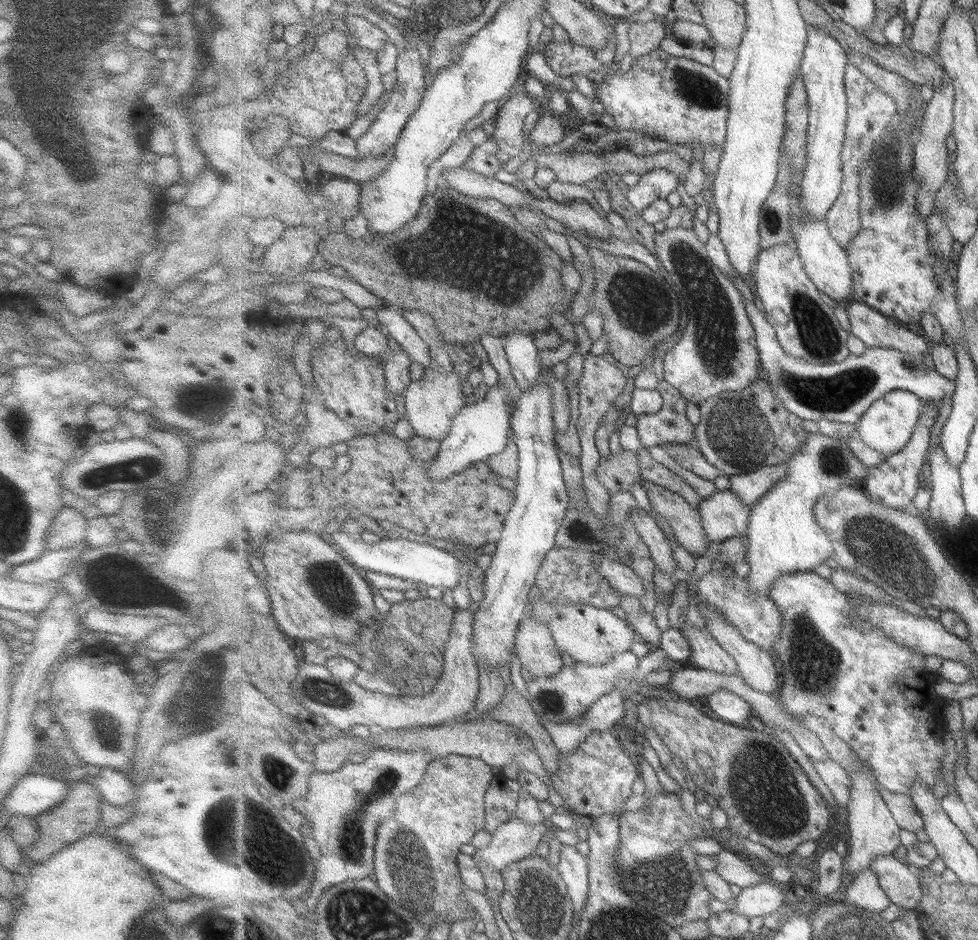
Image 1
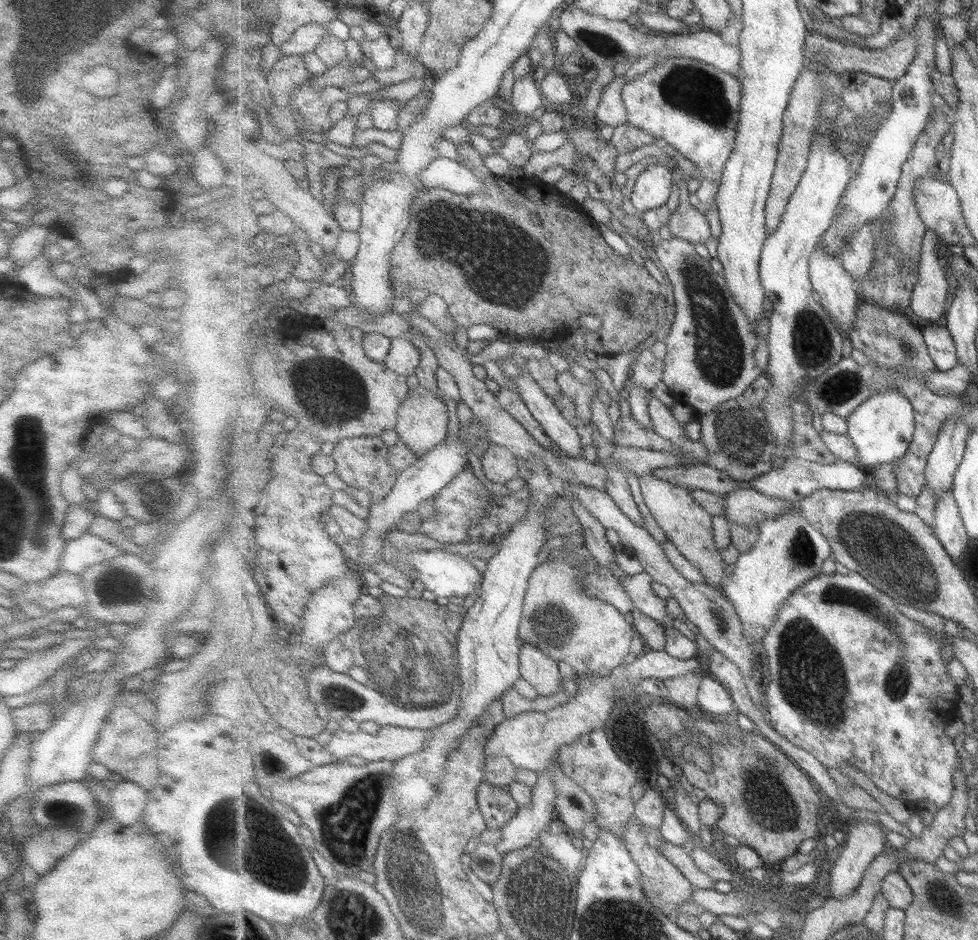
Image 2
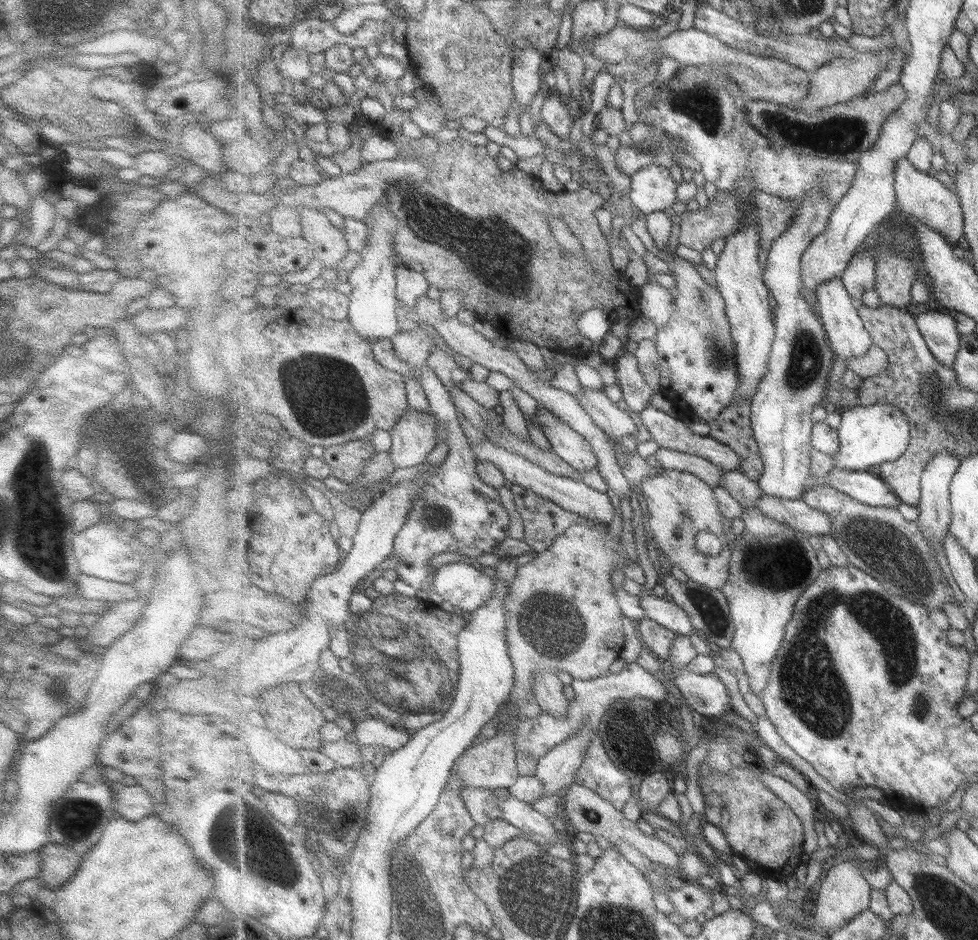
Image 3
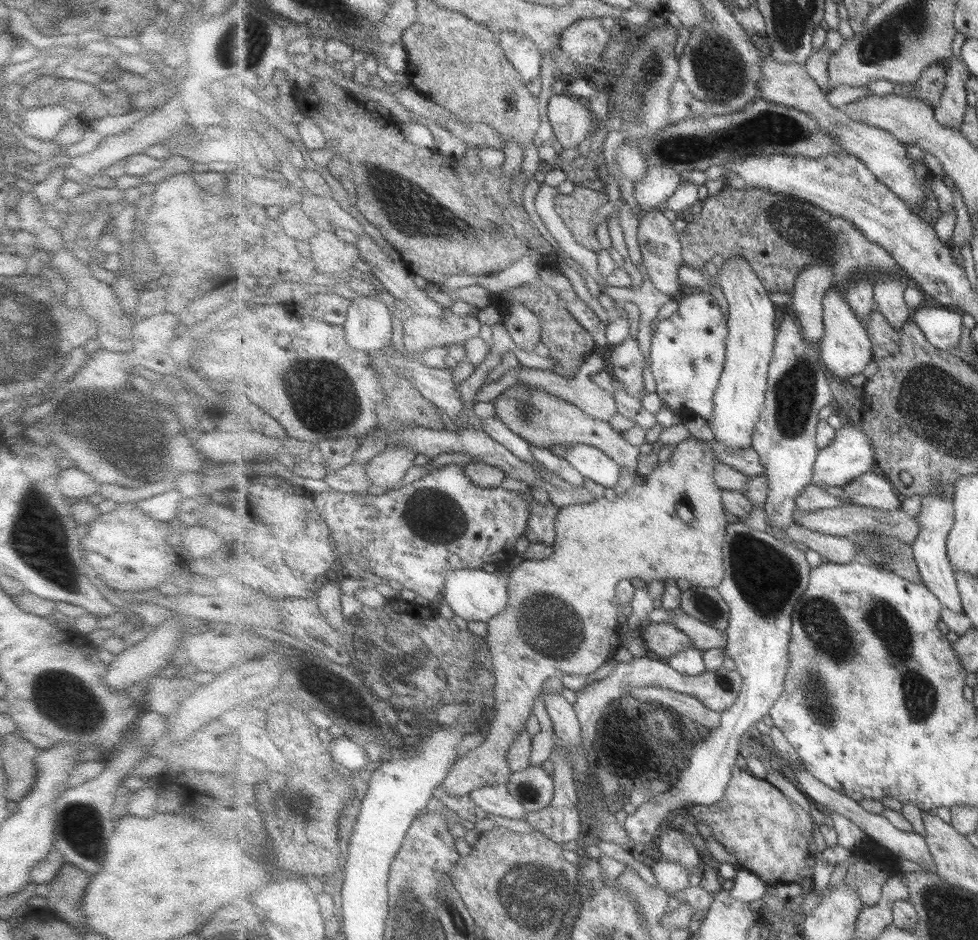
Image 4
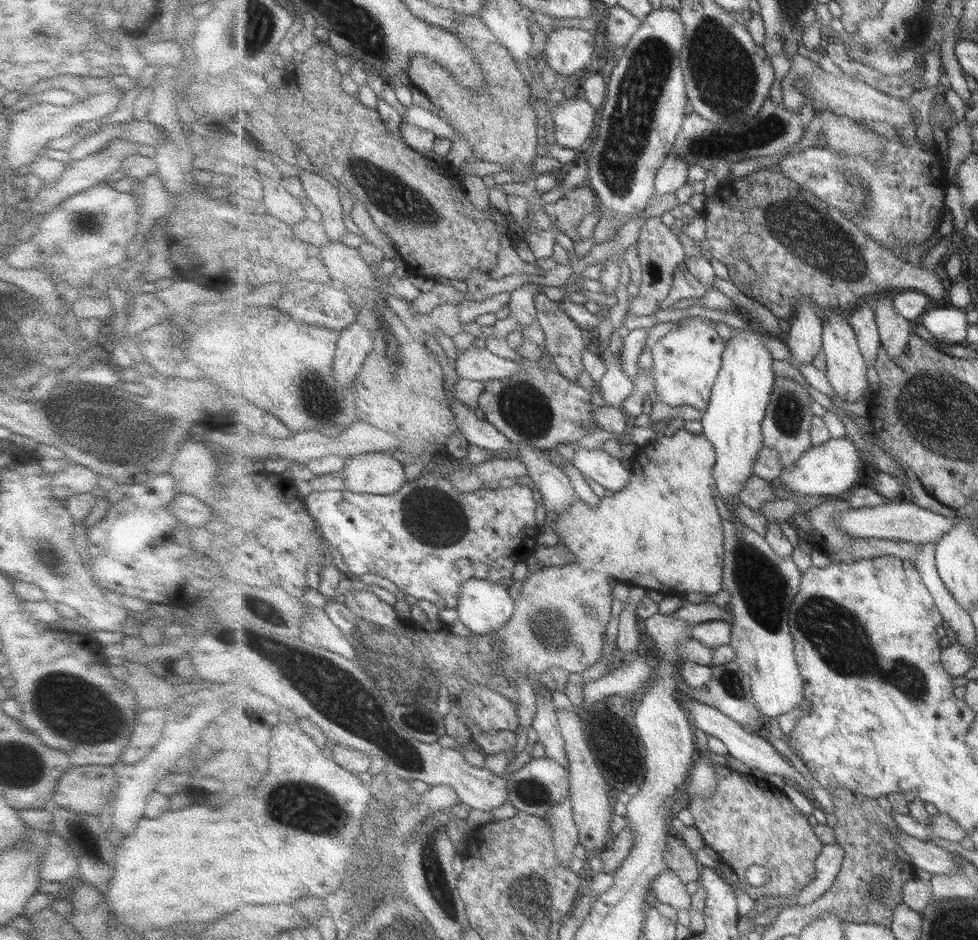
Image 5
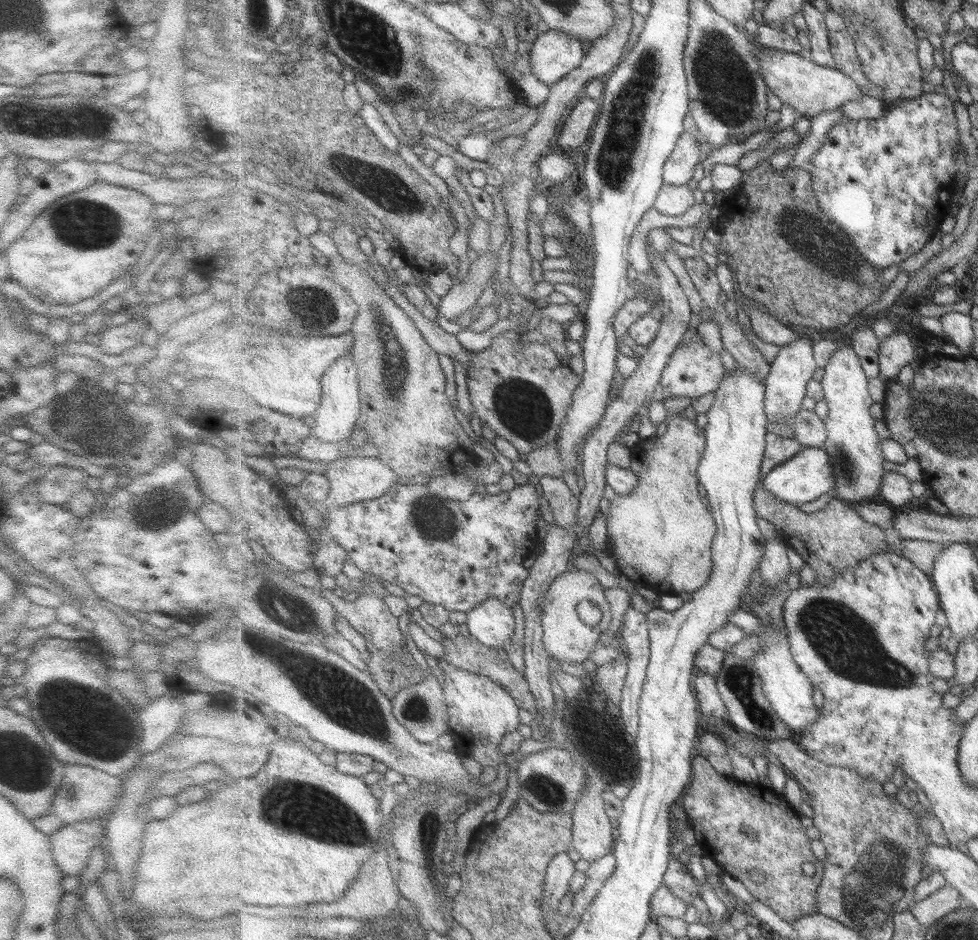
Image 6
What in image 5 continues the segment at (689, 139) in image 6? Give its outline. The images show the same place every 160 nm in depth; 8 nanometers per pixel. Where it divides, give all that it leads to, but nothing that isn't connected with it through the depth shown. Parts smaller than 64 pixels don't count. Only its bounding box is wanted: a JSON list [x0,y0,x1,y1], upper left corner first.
[656,154,689,194]

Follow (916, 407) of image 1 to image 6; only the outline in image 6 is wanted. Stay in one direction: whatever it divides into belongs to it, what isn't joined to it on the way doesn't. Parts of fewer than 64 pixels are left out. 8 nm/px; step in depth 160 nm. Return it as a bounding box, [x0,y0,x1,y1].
[761,447,837,506]

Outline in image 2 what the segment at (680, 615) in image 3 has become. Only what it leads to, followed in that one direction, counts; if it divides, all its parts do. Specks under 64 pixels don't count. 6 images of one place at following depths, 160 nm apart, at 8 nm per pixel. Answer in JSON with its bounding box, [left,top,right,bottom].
[620,571,674,624]

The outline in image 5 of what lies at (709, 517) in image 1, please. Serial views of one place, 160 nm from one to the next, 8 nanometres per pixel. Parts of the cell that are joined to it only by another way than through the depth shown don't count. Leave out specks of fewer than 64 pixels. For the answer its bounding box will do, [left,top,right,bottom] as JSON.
[836,502,960,544]

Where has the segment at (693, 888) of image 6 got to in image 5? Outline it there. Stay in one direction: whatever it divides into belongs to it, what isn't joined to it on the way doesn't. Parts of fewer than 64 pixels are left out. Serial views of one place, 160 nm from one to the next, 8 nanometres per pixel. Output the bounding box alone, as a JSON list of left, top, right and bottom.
[665,837,703,884]

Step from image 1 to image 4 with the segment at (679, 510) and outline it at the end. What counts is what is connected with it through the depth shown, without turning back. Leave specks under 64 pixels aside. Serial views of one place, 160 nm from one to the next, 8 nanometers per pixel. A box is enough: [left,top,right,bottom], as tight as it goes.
[441,437,729,796]

